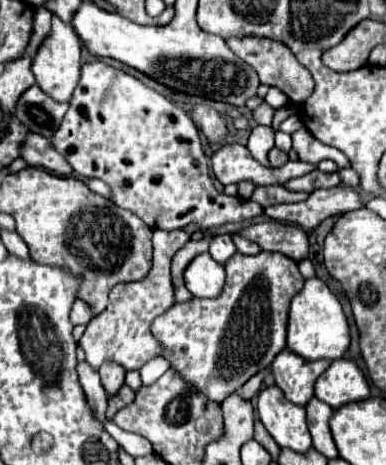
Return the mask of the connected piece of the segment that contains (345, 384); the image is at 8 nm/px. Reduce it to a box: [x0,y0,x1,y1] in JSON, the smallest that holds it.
[315,359,369,409]

